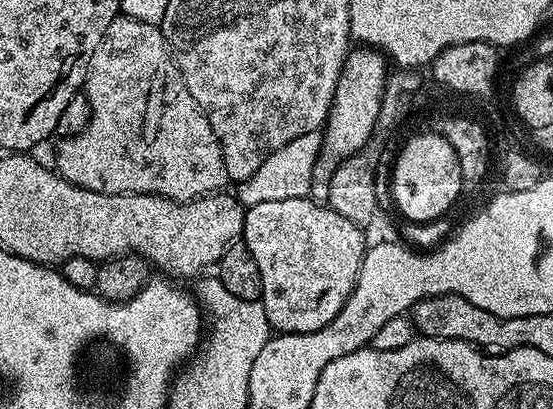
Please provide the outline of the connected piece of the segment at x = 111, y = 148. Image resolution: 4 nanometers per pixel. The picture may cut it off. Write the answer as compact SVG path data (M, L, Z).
M126 16L115 18L113 24L109 24L105 36L101 36L101 44L97 44L93 52L91 65L87 68L85 93L91 109L89 124L85 124L85 132L72 138L60 138L54 143L56 146L53 166L65 181L80 186L82 190L92 190L102 194L159 194L163 198L172 198L174 202L191 202L195 198L206 198L209 194L220 193L226 187L223 185L228 185L229 179L225 172L225 156L221 152L221 144L209 120L197 104L197 100L189 96L189 88L185 88L185 80L179 75L179 70L175 67L175 60L171 56L171 50L167 47L167 41L163 39L162 29L156 23L133 20Z

